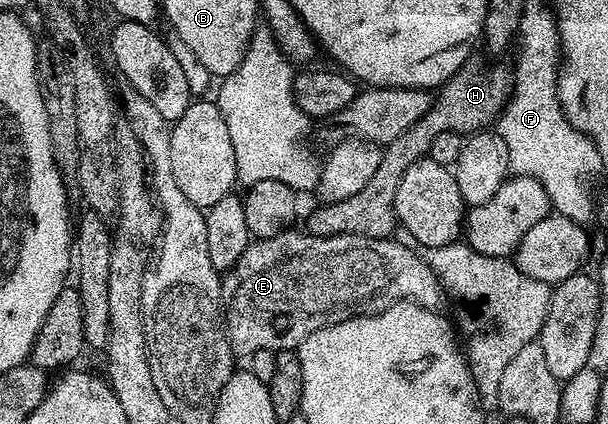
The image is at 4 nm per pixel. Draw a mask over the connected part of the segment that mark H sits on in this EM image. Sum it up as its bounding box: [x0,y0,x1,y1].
[305,67,512,239]

